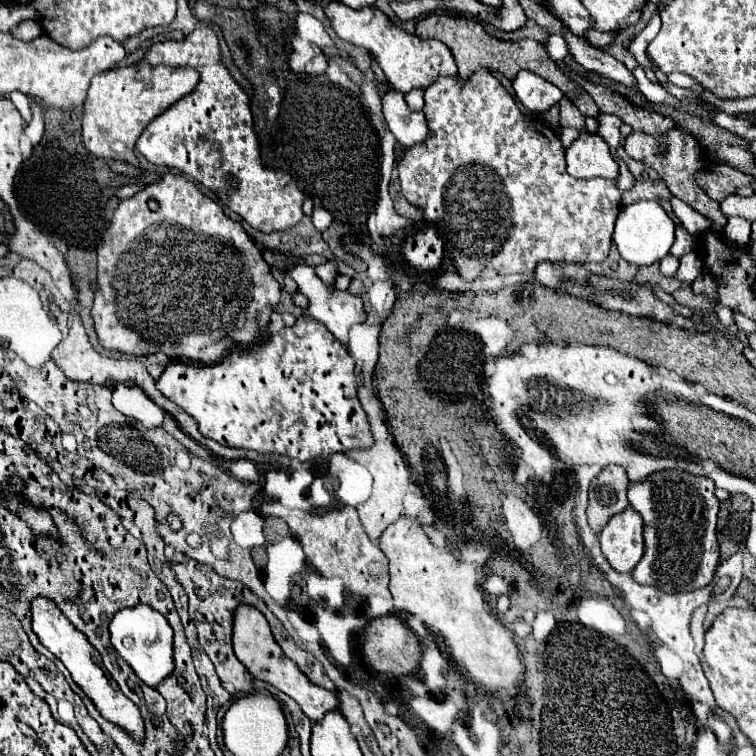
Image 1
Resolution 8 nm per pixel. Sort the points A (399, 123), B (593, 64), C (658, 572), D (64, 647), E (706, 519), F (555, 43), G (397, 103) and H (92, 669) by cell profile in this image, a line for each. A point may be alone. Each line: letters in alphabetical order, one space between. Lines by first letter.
A G
B
C E
D H
F

